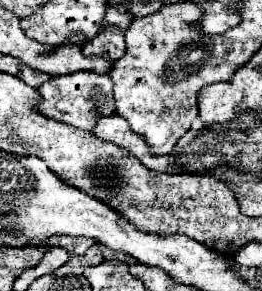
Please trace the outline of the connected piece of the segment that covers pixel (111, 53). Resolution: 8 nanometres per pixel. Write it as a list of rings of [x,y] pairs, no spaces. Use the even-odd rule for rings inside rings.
[[[100,31],[94,39],[90,39],[86,43],[82,53],[86,57],[98,55],[98,57],[104,57],[108,61],[118,61],[126,53],[124,35],[116,35],[116,31]]]

